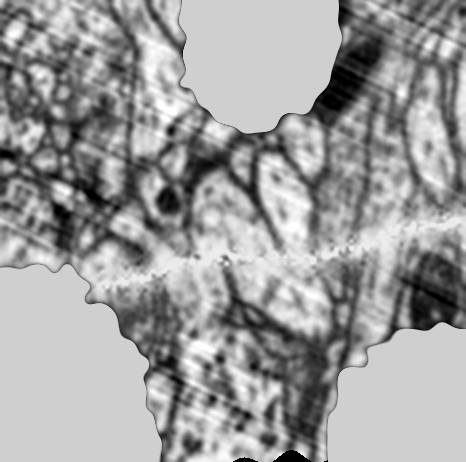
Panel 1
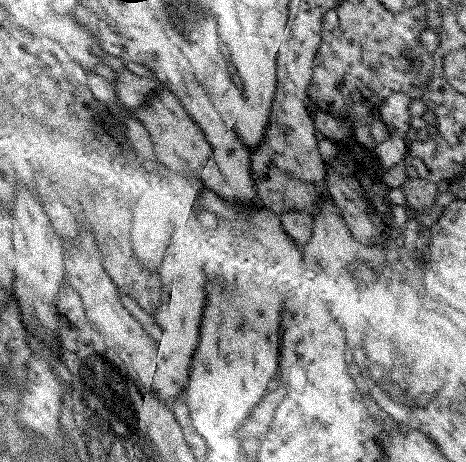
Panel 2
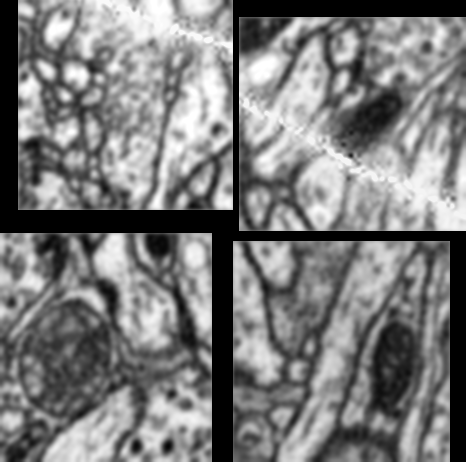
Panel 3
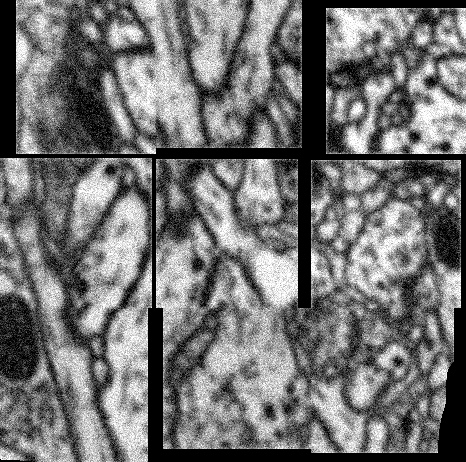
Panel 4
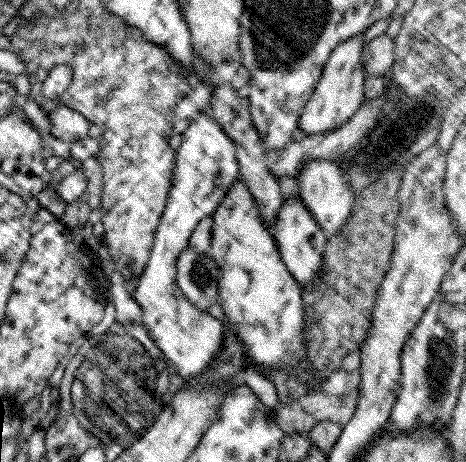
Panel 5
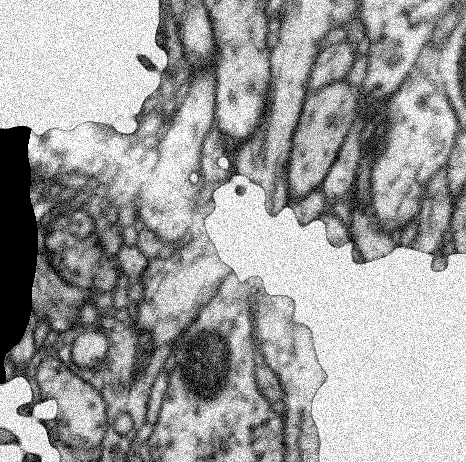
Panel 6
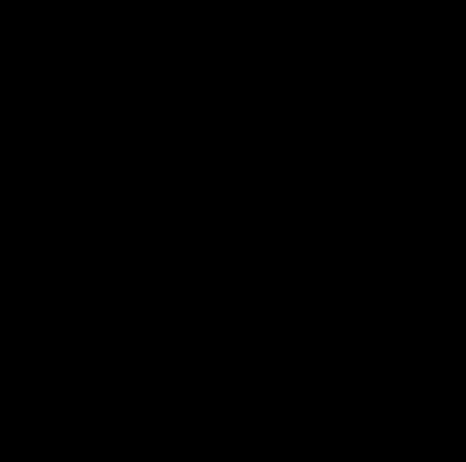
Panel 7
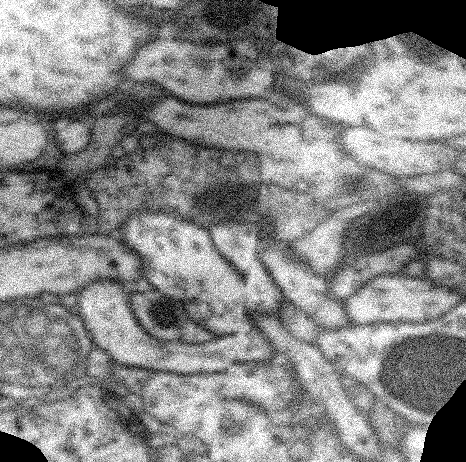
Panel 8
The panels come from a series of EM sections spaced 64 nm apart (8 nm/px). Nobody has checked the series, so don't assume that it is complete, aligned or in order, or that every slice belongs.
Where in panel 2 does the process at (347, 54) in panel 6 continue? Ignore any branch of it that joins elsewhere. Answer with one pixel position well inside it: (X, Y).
(132, 91)

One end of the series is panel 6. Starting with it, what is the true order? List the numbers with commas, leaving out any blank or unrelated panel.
6, 4, 2, 1, 3, 5, 8

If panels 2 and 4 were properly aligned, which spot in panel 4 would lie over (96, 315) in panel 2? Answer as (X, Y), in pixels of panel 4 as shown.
(24, 255)

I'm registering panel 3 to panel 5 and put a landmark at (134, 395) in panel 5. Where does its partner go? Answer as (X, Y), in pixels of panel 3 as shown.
(84, 366)

